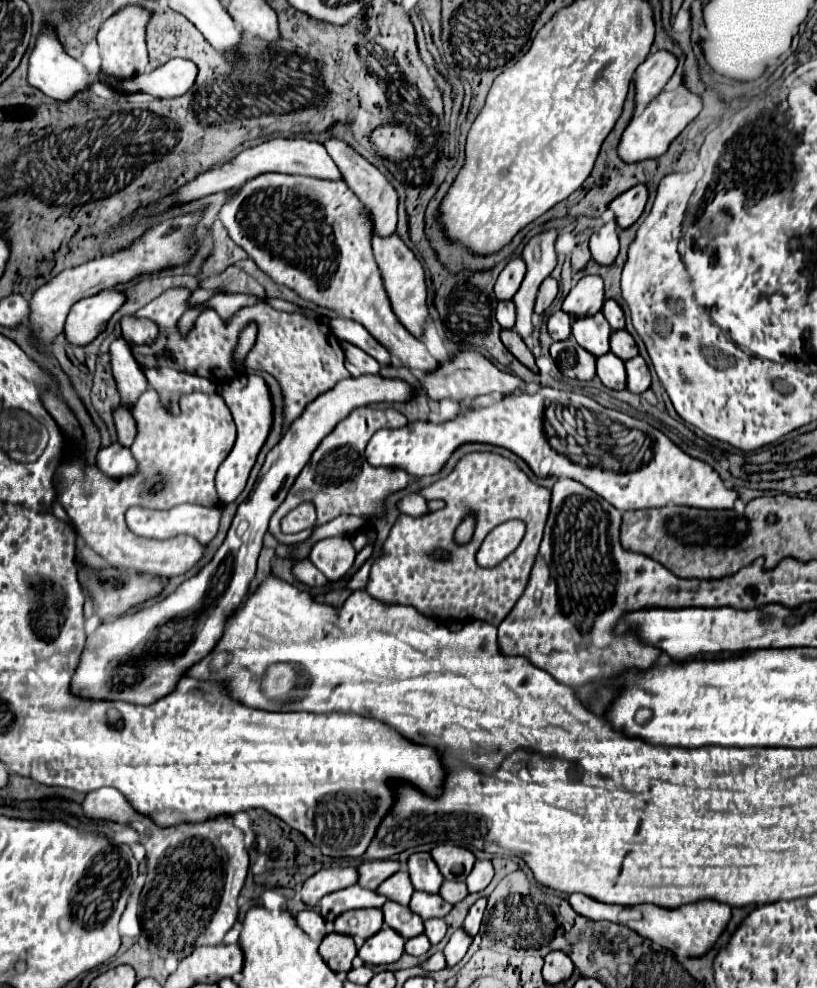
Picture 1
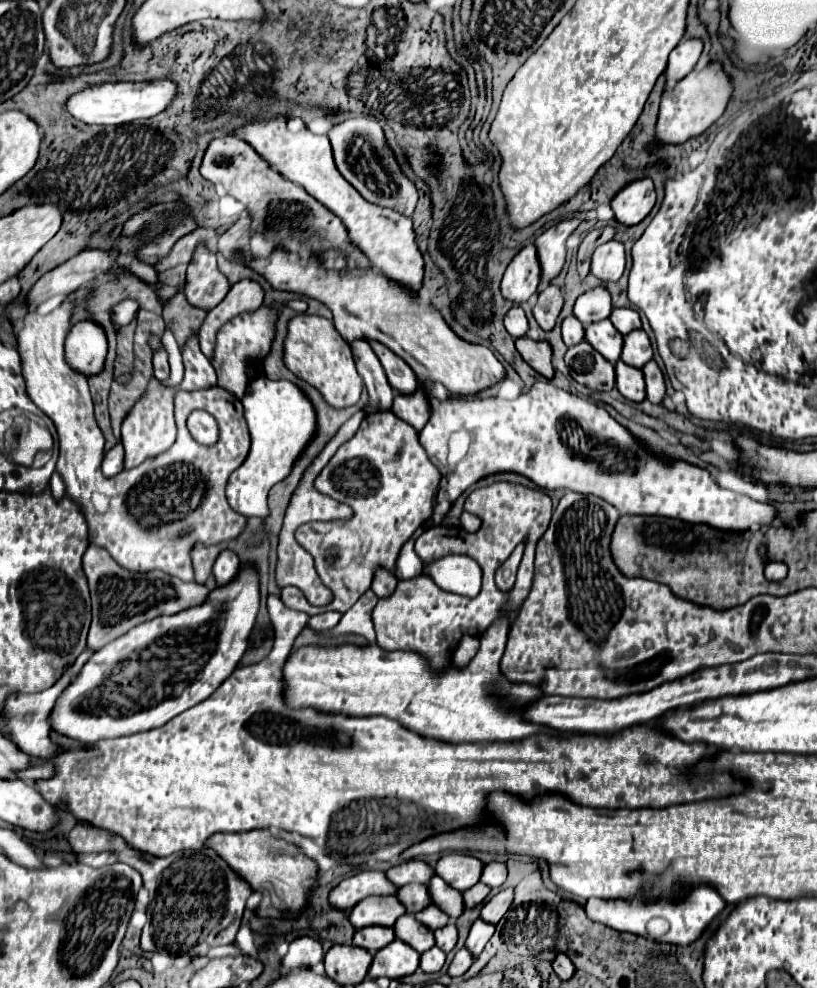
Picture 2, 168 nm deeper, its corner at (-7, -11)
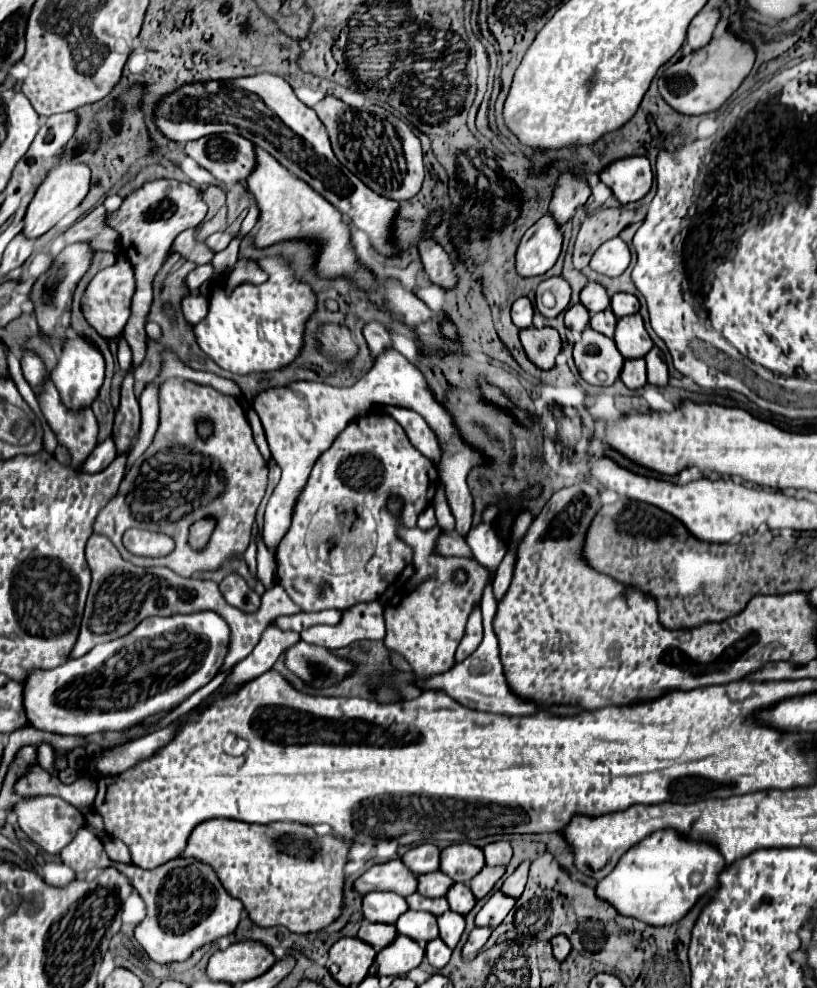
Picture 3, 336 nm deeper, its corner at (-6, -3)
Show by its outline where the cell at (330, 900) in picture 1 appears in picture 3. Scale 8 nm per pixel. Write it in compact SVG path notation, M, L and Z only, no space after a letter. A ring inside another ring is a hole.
M370 892L362 900L362 912L368 922L394 924L400 914L408 910L408 904L402 896L390 892Z

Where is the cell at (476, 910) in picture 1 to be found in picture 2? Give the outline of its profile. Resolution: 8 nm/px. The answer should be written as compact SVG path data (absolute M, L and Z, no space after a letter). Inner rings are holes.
M513 888L501 890L501 892L495 894L489 902L485 902L485 906L483 906L483 910L481 910L481 918L483 918L485 922L497 924L497 922L507 914L507 910L511 908L511 902L513 902Z

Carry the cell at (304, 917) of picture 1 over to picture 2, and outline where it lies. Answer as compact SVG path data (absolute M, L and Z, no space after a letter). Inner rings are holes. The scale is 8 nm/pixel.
M297 938L289 944L289 952L281 960L285 970L299 970L299 968L313 968L323 962L321 942L313 938Z

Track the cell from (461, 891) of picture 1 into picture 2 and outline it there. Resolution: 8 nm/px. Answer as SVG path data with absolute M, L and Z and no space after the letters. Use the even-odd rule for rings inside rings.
M477 882L471 890L465 890L465 894L463 894L465 906L467 906L467 908L475 908L477 904L481 904L481 902L489 896L489 892L491 892L491 888L489 888L487 884Z

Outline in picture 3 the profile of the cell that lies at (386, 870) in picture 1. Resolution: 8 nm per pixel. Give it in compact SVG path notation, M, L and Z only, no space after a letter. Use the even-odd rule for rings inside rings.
M420 844L410 848L402 858L400 858L414 874L428 874L438 870L440 862L440 848L434 844Z

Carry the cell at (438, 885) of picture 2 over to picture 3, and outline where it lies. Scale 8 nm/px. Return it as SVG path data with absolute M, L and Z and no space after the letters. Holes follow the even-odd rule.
M452 884L450 890L446 892L446 900L450 904L450 910L458 914L468 914L476 902L466 884Z

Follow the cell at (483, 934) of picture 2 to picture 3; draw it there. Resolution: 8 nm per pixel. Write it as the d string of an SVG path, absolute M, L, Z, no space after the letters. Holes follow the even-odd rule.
M494 892L490 896L490 900L482 906L482 910L476 914L474 924L478 928L484 928L484 926L486 928L496 928L506 918L506 914L514 908L514 904L516 904L514 898L506 898L504 894Z

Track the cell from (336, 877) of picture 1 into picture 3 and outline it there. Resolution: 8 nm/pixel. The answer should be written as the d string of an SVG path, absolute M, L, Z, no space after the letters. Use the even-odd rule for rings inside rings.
M388 860L384 864L374 864L360 878L356 878L354 890L358 894L386 890L406 898L416 892L416 874L406 870L400 860Z

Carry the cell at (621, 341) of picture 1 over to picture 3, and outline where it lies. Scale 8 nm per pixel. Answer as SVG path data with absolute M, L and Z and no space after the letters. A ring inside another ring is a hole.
M632 314L618 320L614 342L624 358L644 358L646 352L654 346L640 314Z

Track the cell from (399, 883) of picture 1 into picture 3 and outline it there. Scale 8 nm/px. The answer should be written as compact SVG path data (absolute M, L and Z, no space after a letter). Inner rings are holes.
M440 870L430 872L430 874L420 874L418 876L418 894L426 896L426 898L438 898L438 896L446 894L450 884L454 884L452 878L446 878L446 874L442 874Z

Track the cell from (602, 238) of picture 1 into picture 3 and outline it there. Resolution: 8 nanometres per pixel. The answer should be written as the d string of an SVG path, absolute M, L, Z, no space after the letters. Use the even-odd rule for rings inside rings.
M620 238L604 242L592 256L590 268L604 276L620 276L630 264L630 250Z

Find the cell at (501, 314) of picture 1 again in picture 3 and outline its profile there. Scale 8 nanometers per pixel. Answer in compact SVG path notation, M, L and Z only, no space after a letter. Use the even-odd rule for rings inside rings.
M518 298L512 304L510 316L512 316L512 322L518 328L530 328L532 326L532 314L534 314L534 306L532 306L532 302L528 298Z

